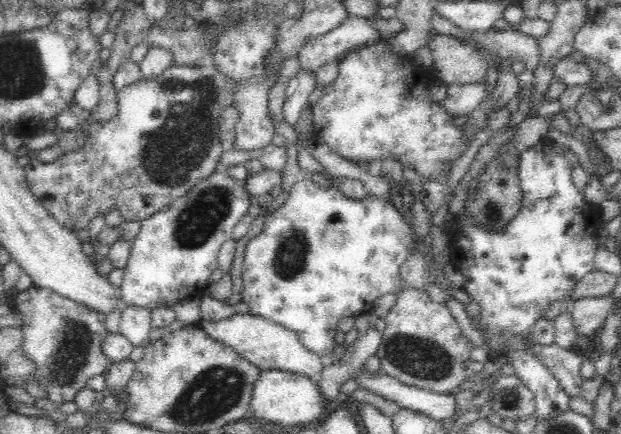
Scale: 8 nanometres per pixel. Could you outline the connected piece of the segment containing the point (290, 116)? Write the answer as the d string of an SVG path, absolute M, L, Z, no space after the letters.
M298 72L290 80L281 108L282 120L286 124L294 128L298 118L300 118L300 112L307 106L308 97L316 86L315 72Z

